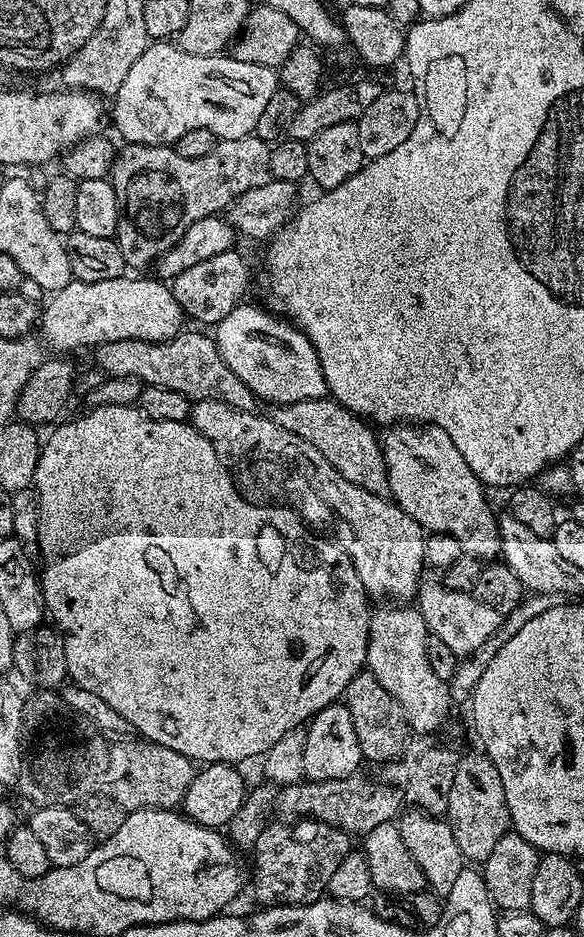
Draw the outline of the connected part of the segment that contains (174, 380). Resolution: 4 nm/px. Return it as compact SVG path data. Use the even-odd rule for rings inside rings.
M181 331L172 340L105 340L95 345L95 367L111 378L134 378L144 386L162 386L162 390L175 390L193 402L217 400L242 412L251 412L258 404L257 397L236 374L222 362L215 339L207 331Z

